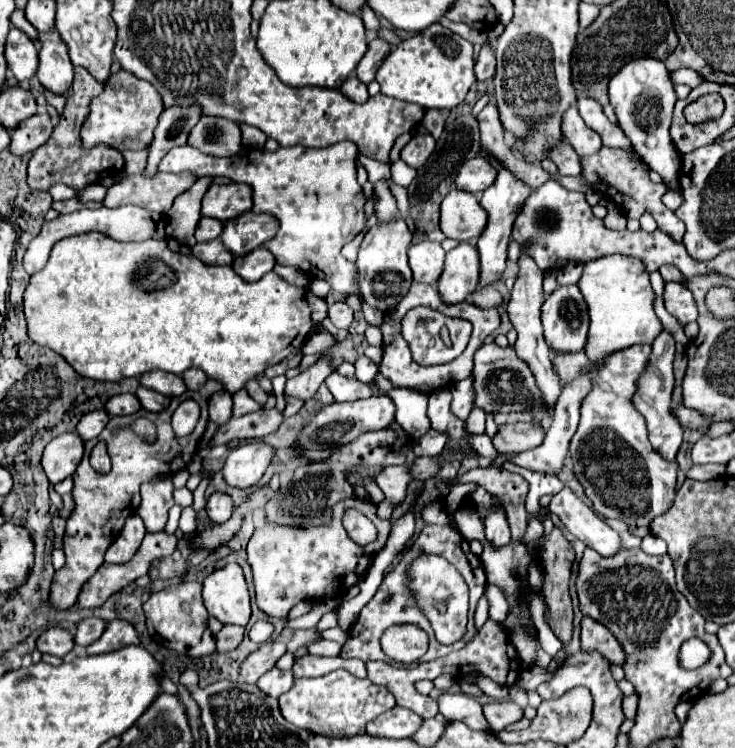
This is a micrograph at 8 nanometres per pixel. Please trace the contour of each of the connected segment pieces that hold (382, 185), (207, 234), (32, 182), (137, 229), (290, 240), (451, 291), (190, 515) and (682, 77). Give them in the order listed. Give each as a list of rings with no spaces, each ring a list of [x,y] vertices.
[[[377,181],[375,183],[375,193],[379,195],[379,203],[375,207],[377,215],[379,215],[379,221],[383,221],[383,219],[395,219],[395,215],[399,211],[397,211],[397,203],[395,203],[393,195],[387,189],[387,183],[385,181]]]
[[[201,217],[195,229],[195,239],[201,241],[213,241],[219,239],[223,231],[223,223],[219,223],[219,219],[211,219],[211,217]]]
[[[75,67],[75,79],[73,79],[71,95],[67,99],[61,121],[53,129],[51,139],[43,147],[35,149],[33,155],[31,155],[31,161],[29,161],[29,167],[27,167],[27,185],[31,189],[47,191],[55,183],[65,183],[73,189],[83,189],[89,183],[101,183],[103,179],[115,177],[123,171],[125,161],[123,161],[123,157],[117,149],[111,149],[111,147],[105,147],[105,145],[85,149],[81,145],[79,131],[83,127],[83,121],[89,115],[91,99],[97,97],[99,91],[103,91],[103,83],[99,83],[85,67]]]
[[[123,205],[123,207],[117,207],[117,209],[107,209],[107,207],[101,207],[101,209],[81,209],[81,211],[75,211],[71,215],[59,215],[55,221],[49,221],[43,225],[41,233],[29,243],[29,249],[23,257],[23,267],[29,275],[33,275],[35,271],[41,271],[49,259],[49,251],[51,247],[59,241],[59,239],[65,239],[65,237],[71,237],[71,235],[81,235],[81,233],[89,233],[89,231],[99,231],[115,241],[147,241],[147,239],[165,239],[165,217],[163,215],[157,215],[157,219],[153,217],[151,211],[143,211],[143,207],[135,207],[135,205]]]
[[[341,141],[325,149],[281,147],[275,153],[265,149],[247,147],[243,155],[213,157],[189,145],[173,147],[159,163],[159,171],[195,173],[195,177],[227,177],[231,181],[247,183],[253,189],[254,213],[271,213],[279,221],[279,231],[273,239],[263,243],[279,265],[291,265],[307,277],[327,279],[333,291],[341,295],[357,295],[355,281],[357,267],[341,255],[343,245],[353,241],[365,227],[367,195],[357,183],[357,157],[355,143]]]
[[[459,243],[447,253],[445,269],[439,279],[439,293],[447,303],[459,303],[475,291],[479,283],[479,253],[469,243]]]
[[[192,506],[182,509],[178,528],[187,536],[197,528],[197,514]]]
[[[693,69],[673,71],[673,79],[675,79],[675,83],[685,83],[685,85],[689,85],[689,87],[697,87],[697,85],[701,85],[701,83],[705,81],[703,75],[697,73],[697,71],[693,71]]]

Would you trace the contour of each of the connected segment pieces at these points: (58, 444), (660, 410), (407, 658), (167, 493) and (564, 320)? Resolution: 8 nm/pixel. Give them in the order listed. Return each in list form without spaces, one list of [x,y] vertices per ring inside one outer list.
[[[75,433],[55,437],[43,451],[41,467],[51,485],[71,477],[83,457],[83,439]]]
[[[663,329],[661,335],[653,343],[653,353],[651,353],[651,363],[647,367],[647,375],[643,375],[643,379],[639,379],[639,391],[635,393],[635,407],[639,407],[639,413],[645,415],[647,429],[649,429],[649,441],[665,459],[675,459],[679,445],[683,441],[683,427],[675,419],[673,407],[671,407],[671,393],[673,393],[673,385],[675,385],[673,355],[675,355],[675,341]]]
[[[391,627],[391,631],[383,633],[381,647],[387,657],[391,657],[397,663],[415,663],[419,661],[427,651],[427,635],[419,631],[417,627]]]
[[[159,477],[155,481],[141,485],[141,505],[137,513],[145,521],[149,533],[163,531],[167,523],[167,513],[175,505],[171,477]]]
[[[577,285],[557,287],[543,303],[543,337],[557,353],[577,353],[587,341],[587,305]]]

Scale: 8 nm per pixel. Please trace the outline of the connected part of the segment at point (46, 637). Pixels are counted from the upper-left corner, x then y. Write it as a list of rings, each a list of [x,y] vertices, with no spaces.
[[[49,627],[37,639],[37,649],[41,653],[49,653],[49,655],[55,655],[55,657],[65,657],[73,647],[75,647],[73,635],[67,629],[61,629],[61,627]]]

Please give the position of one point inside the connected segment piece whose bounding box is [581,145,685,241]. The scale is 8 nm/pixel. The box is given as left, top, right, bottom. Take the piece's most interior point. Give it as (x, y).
(619, 174)

